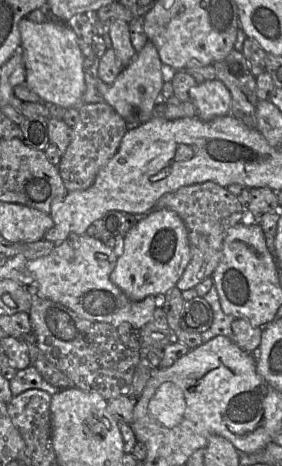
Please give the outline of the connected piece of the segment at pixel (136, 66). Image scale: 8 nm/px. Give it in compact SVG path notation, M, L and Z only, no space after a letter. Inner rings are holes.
M152 42L146 45L136 53L131 62L122 69L117 79L107 85L99 78L96 78L97 89L103 98L103 102L112 106L113 109L123 117L127 125L133 120L132 107L139 107L141 111L152 111L153 105L161 94L165 81L168 80L166 67L163 66L157 48Z

